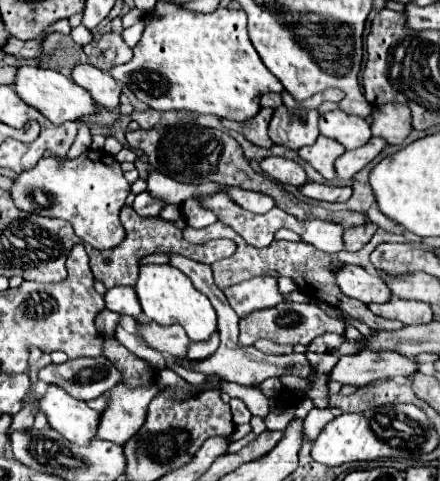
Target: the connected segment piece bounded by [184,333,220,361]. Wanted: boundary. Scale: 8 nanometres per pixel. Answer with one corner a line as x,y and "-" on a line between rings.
218,333
212,335
210,343
196,343
196,345
188,345
188,353
184,359
190,359
190,361
202,361
206,357
210,357
216,349
218,349

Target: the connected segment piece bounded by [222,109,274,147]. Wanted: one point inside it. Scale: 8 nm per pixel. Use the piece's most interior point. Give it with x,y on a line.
256,130

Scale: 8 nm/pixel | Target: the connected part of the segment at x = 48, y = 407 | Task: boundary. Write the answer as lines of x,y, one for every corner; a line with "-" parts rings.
48,387
40,407
46,413
50,427
70,443
88,445
96,439
100,413
90,409
84,401
68,397
68,393
58,387

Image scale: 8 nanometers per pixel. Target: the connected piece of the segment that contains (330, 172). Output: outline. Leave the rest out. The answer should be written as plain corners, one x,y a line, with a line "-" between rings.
320,135
320,139
312,145
312,147
302,147
298,151
298,155
308,161
318,173
322,173
324,179
332,181
336,179
336,169
334,169
334,161
344,153
346,149
336,143
334,139
328,139
324,135

